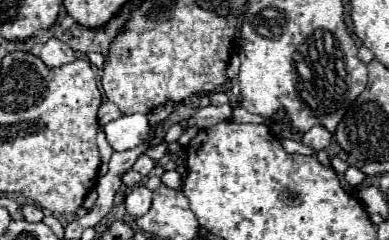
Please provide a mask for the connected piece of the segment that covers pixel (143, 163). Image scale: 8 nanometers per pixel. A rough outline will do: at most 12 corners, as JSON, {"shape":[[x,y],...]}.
{"shape":[[141,155],[133,169],[141,175],[149,175],[155,165],[155,159]]}

